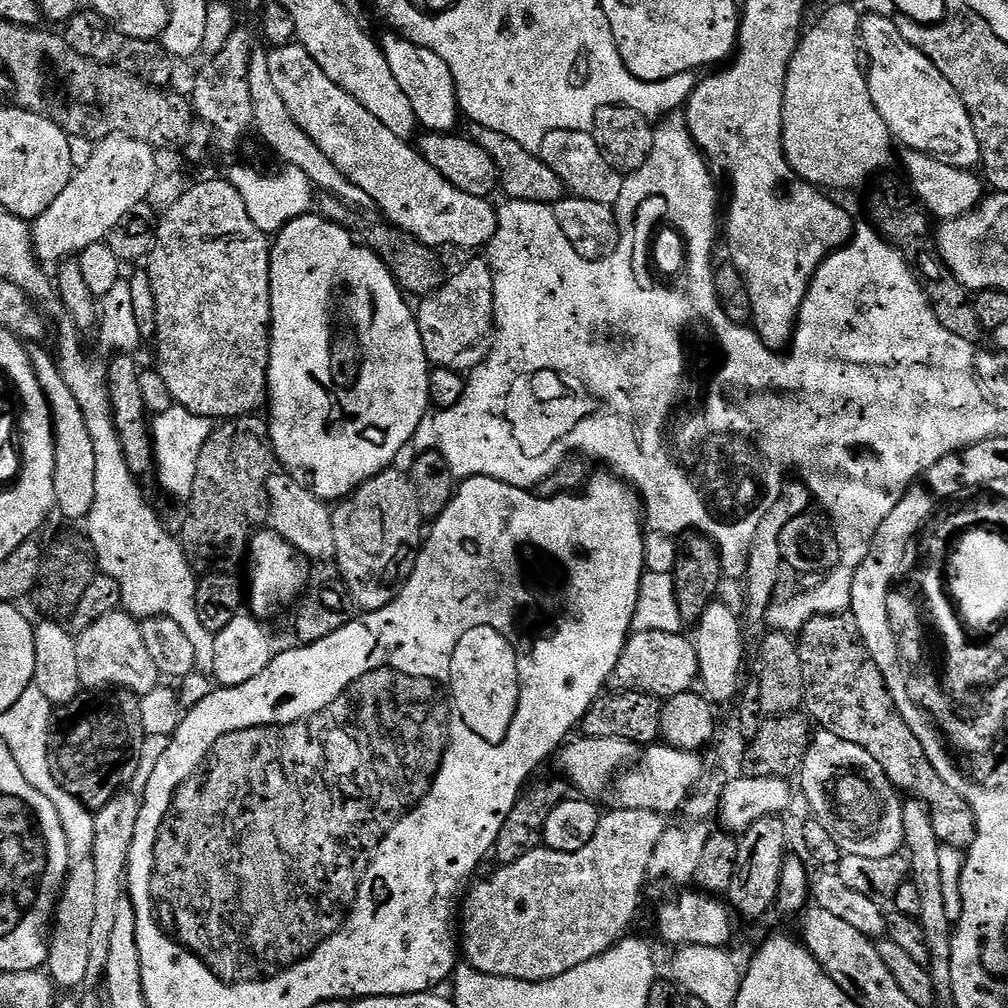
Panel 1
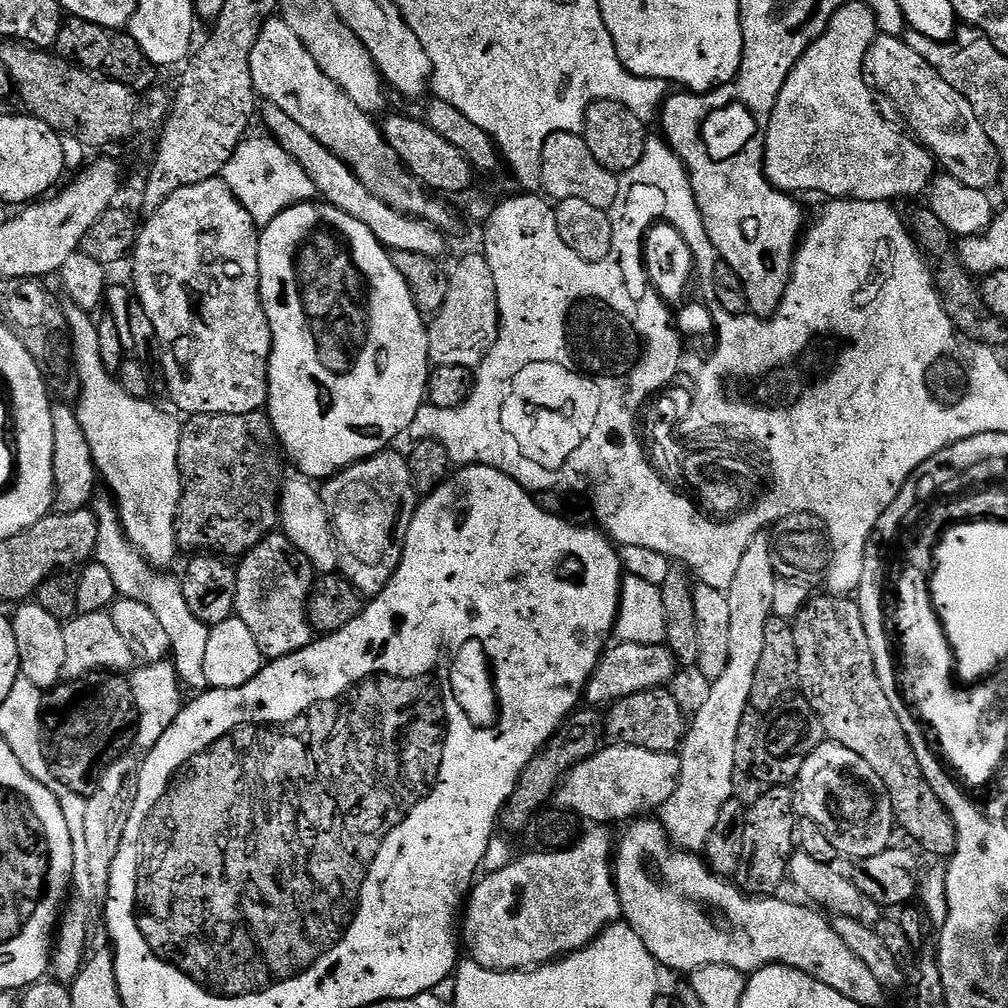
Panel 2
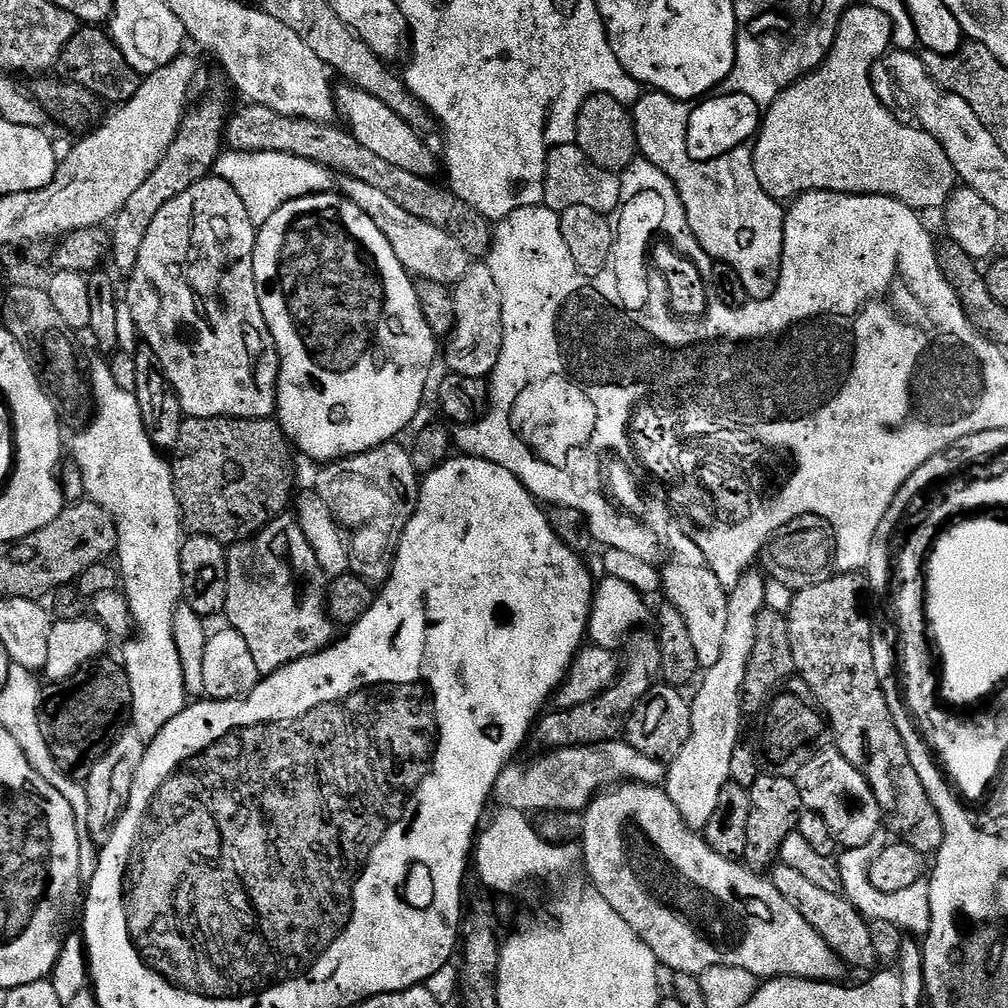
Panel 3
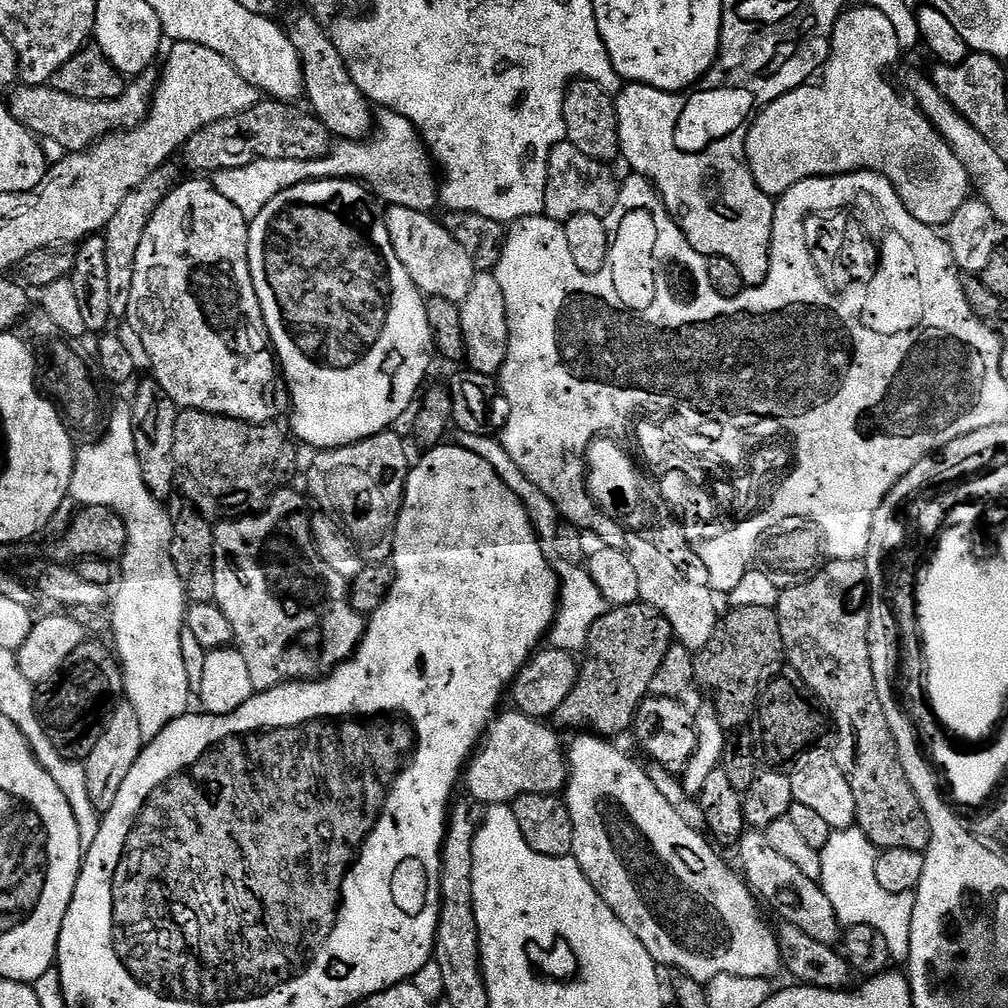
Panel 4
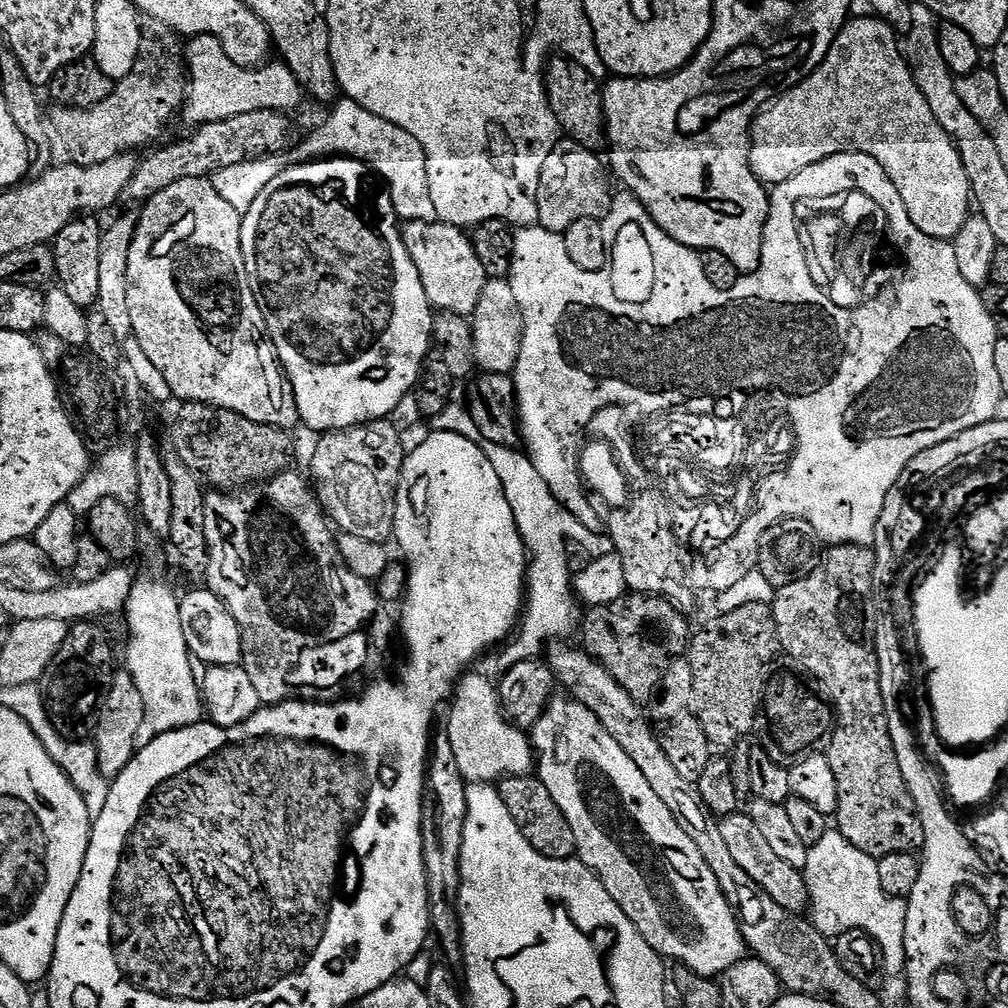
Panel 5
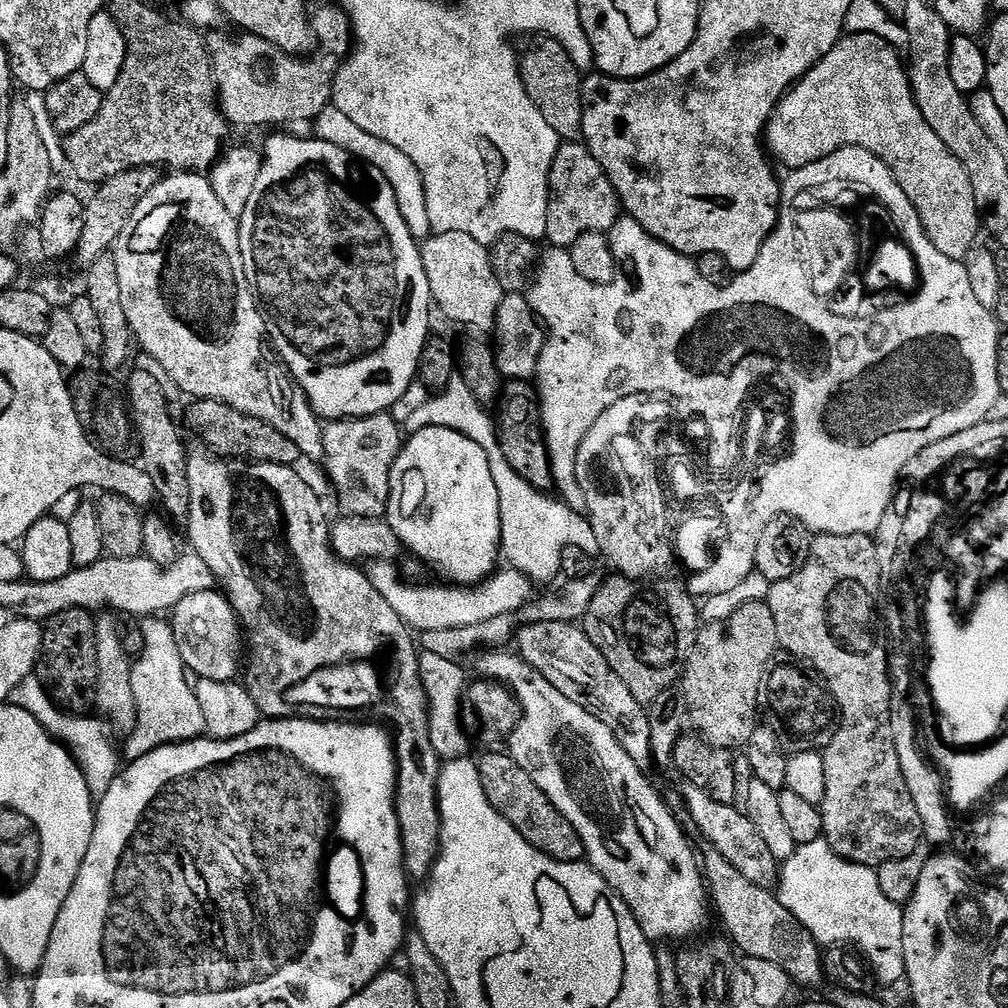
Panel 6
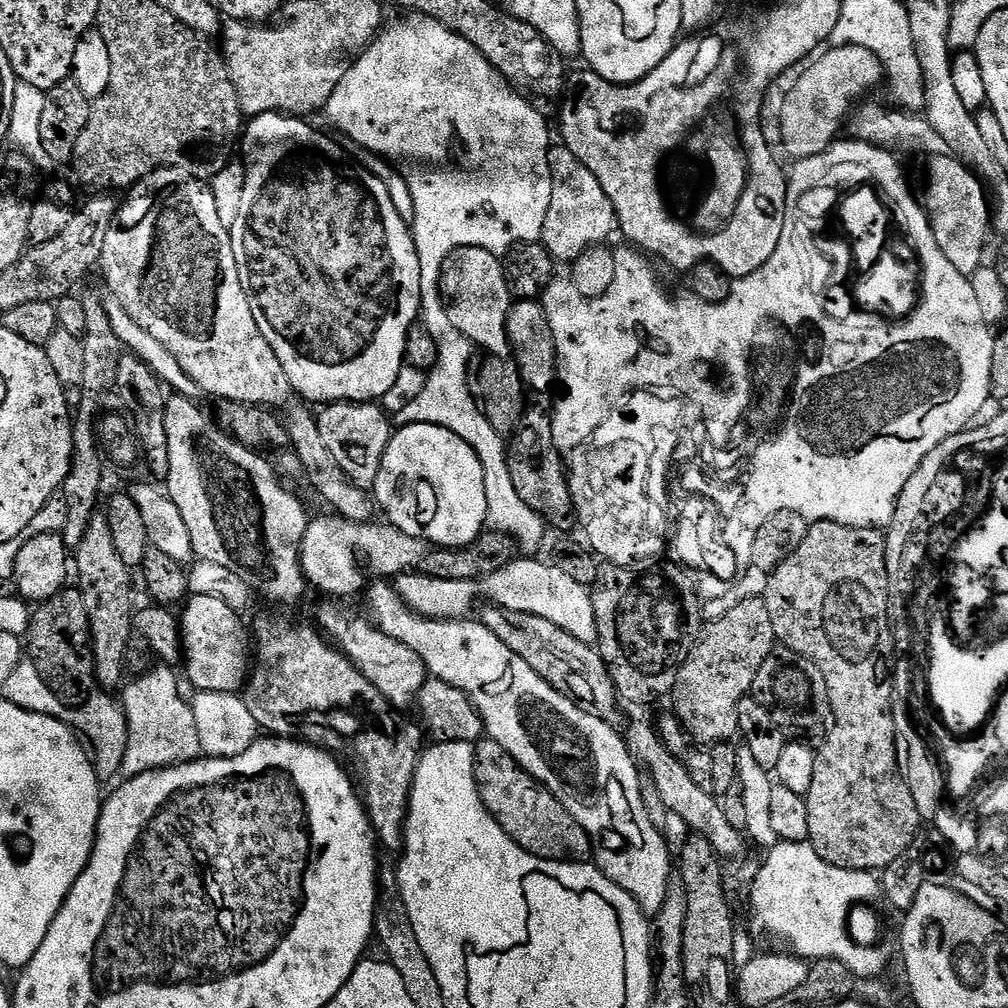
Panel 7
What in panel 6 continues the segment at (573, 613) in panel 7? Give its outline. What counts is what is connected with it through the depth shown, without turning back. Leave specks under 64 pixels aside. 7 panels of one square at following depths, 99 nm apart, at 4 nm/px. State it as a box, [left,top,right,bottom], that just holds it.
[367,560,534,634]

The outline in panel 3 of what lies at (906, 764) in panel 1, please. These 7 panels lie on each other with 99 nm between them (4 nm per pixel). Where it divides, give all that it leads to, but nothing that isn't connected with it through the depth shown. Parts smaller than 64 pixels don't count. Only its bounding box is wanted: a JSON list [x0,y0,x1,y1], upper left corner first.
[786,572,944,854]

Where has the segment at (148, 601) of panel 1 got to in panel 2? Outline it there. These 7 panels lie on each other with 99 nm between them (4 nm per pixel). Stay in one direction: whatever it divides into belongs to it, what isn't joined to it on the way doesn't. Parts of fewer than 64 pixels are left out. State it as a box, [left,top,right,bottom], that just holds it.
[94,499,210,694]

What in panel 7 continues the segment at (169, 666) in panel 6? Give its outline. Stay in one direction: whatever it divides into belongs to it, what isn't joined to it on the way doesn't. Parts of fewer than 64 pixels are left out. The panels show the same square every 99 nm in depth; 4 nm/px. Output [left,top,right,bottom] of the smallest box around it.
[120,666,202,777]

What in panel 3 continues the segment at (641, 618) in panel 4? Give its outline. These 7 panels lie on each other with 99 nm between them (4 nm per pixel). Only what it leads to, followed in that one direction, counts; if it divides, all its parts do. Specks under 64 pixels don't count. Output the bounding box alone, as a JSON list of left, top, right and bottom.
[534,630,661,750]

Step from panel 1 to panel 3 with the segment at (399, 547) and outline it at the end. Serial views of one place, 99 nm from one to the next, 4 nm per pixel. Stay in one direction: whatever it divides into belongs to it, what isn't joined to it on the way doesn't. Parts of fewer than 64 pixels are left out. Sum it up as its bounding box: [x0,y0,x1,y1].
[314,442,422,586]

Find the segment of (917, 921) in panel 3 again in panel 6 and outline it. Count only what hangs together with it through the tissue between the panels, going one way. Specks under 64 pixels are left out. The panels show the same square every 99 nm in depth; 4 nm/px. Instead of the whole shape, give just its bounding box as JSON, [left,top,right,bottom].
[776,836,905,986]

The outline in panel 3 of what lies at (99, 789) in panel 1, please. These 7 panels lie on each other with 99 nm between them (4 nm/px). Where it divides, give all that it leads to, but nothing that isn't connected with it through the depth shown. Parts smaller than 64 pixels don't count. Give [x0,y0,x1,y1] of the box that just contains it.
[40,658,132,774]

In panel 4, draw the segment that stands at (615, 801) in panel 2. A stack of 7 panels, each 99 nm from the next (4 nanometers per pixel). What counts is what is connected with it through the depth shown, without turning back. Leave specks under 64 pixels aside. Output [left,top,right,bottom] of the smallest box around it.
[466,711,568,806]

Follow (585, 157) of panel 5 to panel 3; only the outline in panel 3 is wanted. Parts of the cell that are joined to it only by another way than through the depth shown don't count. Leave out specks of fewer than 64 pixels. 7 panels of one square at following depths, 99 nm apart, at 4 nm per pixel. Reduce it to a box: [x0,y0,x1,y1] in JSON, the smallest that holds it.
[543,142,620,214]

